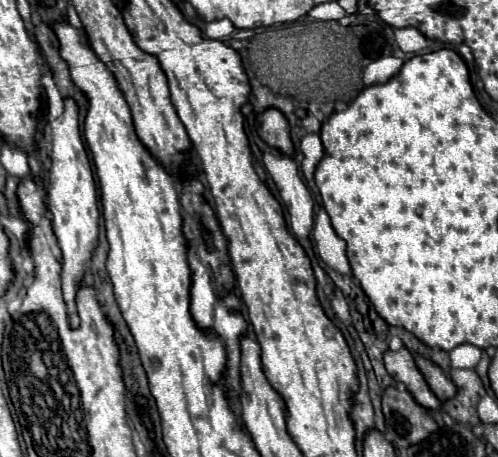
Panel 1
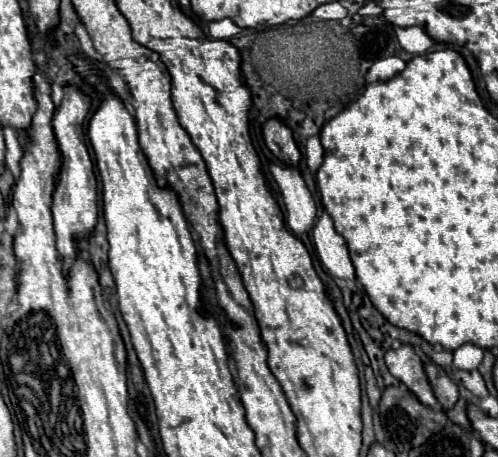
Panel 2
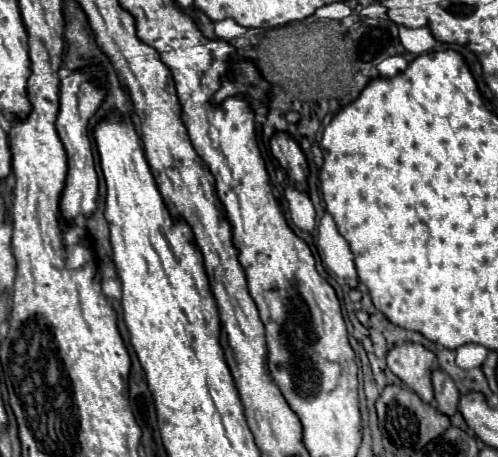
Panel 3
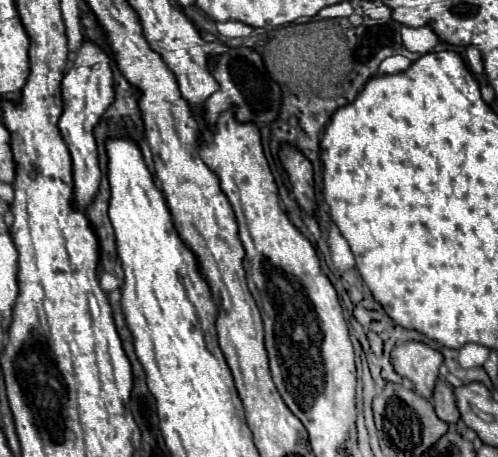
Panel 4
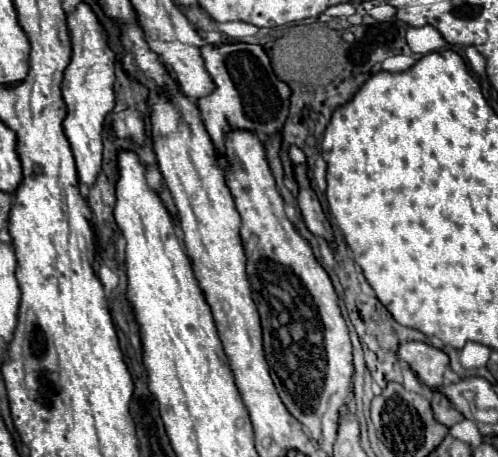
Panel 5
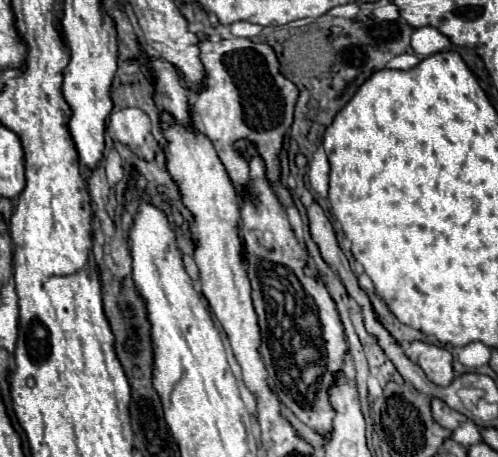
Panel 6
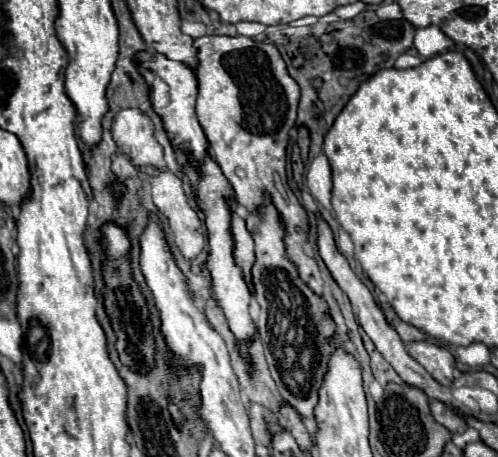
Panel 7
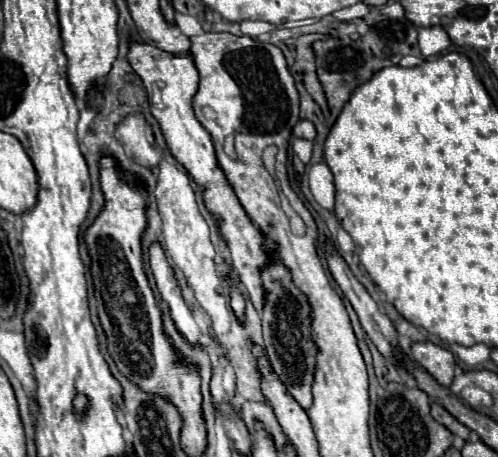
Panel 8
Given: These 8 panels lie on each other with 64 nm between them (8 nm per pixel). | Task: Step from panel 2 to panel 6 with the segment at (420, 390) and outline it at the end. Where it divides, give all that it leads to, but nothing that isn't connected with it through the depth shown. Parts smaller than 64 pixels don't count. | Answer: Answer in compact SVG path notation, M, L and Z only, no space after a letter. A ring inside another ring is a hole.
M410 342L404 348L404 354L418 364L426 378L438 386L448 386L454 378L452 370L452 354L442 346L426 344L426 342Z

